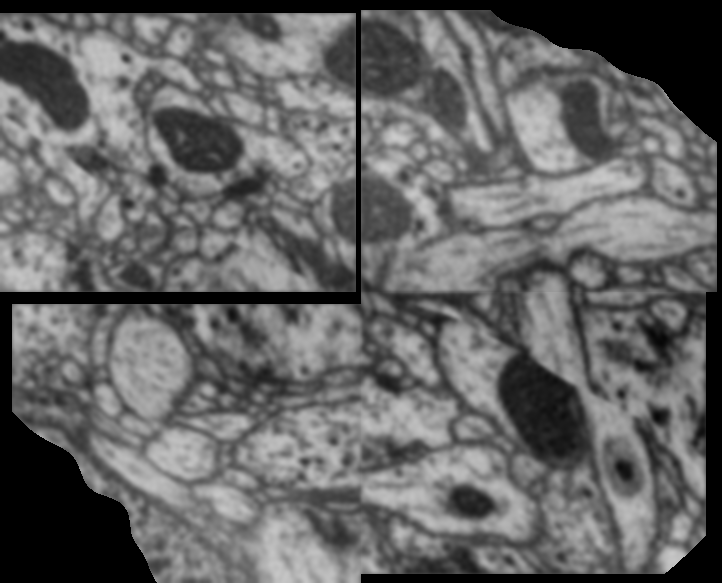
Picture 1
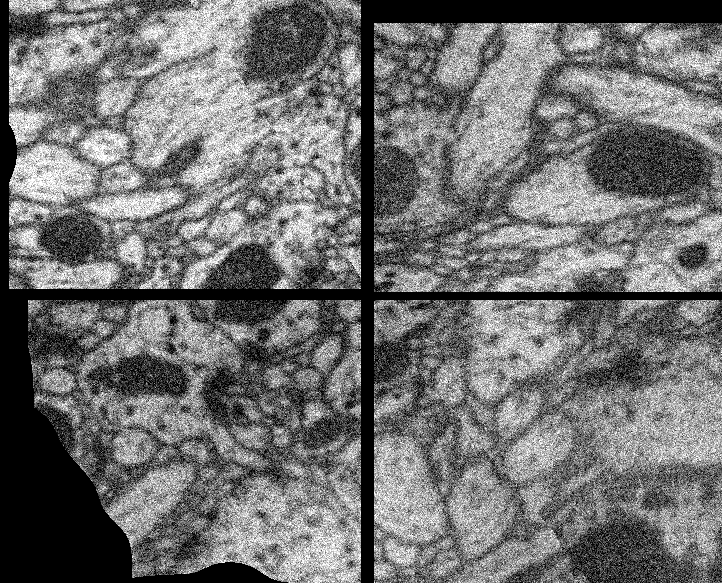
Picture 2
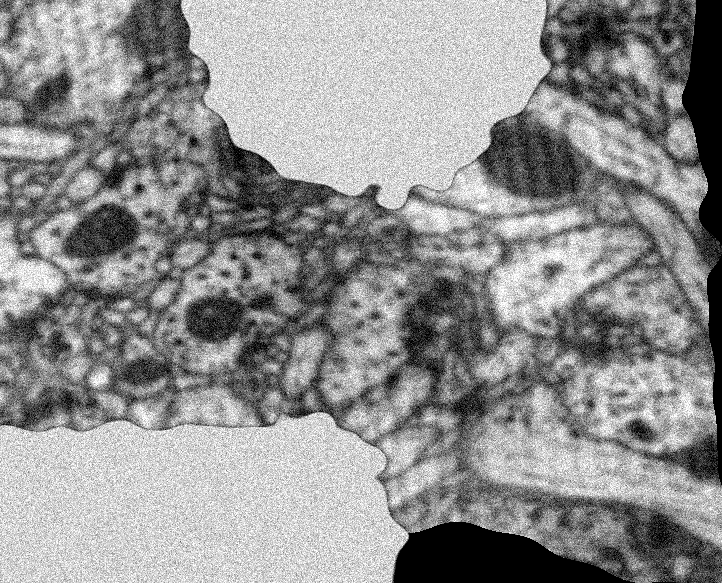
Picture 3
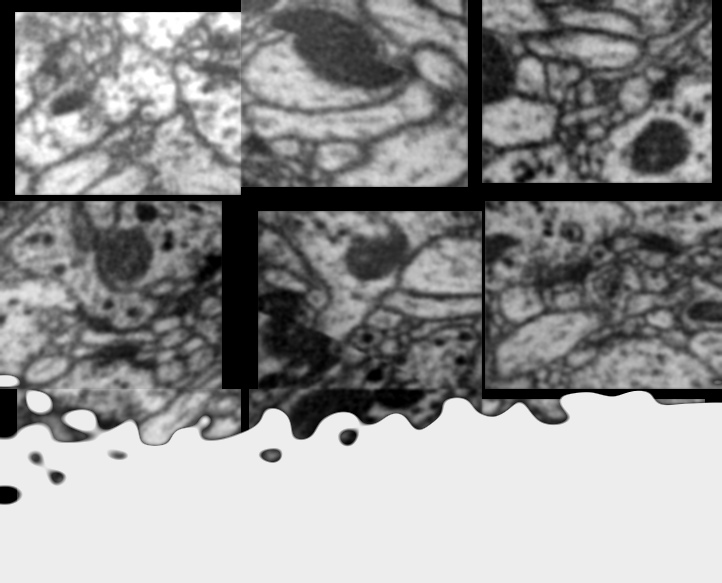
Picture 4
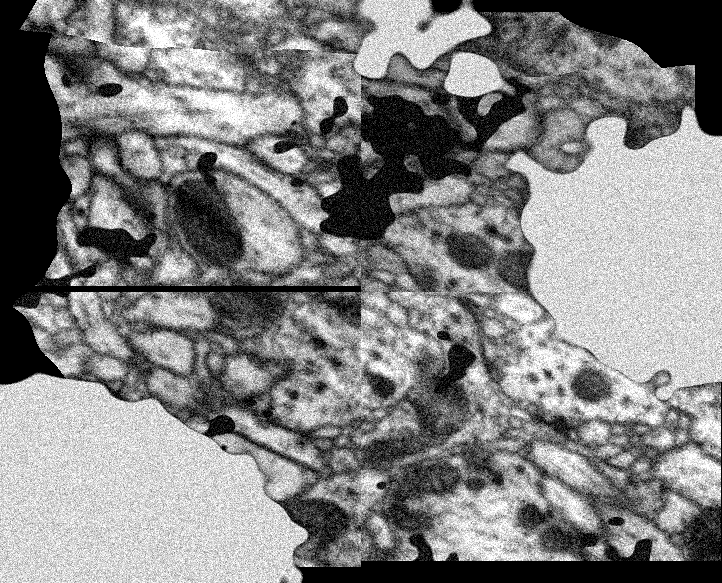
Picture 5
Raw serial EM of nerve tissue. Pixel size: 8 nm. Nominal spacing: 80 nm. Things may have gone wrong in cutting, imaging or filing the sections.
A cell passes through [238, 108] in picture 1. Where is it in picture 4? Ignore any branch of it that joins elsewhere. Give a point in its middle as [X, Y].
[634, 94]

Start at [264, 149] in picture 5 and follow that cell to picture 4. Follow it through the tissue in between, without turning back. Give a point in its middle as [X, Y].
[332, 156]

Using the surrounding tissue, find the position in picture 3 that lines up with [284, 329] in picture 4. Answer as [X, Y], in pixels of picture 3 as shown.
[160, 16]

